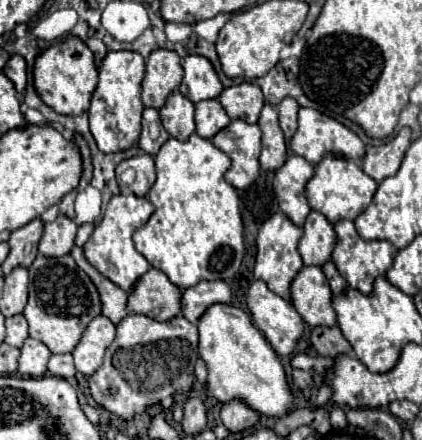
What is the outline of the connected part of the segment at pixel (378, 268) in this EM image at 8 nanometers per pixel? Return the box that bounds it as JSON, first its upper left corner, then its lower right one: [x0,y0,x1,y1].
[332,219,396,295]

